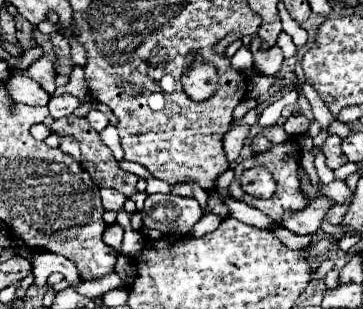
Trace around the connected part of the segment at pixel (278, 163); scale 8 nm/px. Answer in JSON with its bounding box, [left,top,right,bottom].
[230,140,308,222]

